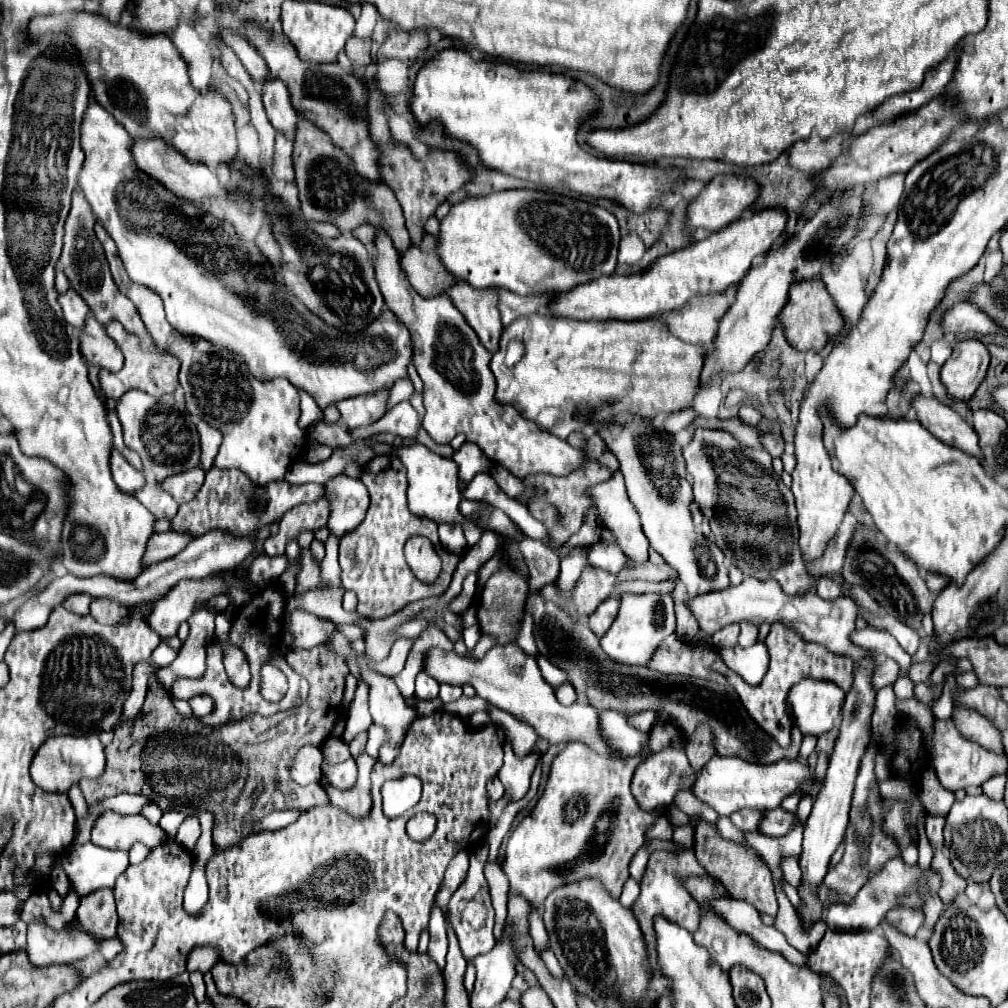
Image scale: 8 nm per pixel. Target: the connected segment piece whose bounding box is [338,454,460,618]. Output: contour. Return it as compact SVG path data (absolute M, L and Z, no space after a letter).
M396 454L374 456L362 468L360 479L370 492L370 508L364 522L340 539L338 557L344 590L352 590L358 596L358 614L364 618L386 618L386 614L394 614L410 602L446 592L448 582L452 580L454 560L460 560L458 554L442 548L442 554L438 554L442 558L442 572L434 584L420 582L404 560L404 544L410 536L426 536L436 548L440 546L440 540L436 530L438 524L410 514L406 506L406 468L400 458Z

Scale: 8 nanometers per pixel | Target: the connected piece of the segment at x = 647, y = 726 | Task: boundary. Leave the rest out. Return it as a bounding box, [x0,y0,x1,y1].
[630,710,654,732]

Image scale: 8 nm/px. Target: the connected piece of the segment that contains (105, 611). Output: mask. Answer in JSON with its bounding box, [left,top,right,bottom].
[90,598,128,624]

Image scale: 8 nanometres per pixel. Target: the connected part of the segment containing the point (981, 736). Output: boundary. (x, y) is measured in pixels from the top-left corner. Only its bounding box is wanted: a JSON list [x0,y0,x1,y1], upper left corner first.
[952,708,1004,754]

